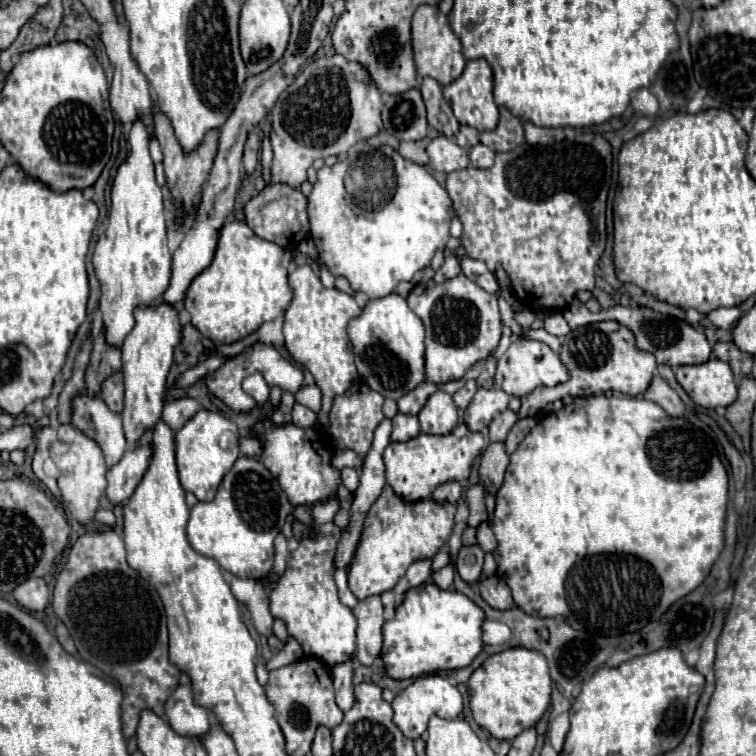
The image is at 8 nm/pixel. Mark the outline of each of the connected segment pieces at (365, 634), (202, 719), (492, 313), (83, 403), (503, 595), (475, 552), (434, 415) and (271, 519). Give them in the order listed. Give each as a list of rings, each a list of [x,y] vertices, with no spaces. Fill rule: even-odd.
[[[367,596],[361,600],[353,614],[357,618],[357,660],[365,666],[371,666],[381,652],[381,626],[383,618],[383,602],[379,596]]]
[[[181,684],[167,698],[165,718],[171,724],[171,728],[175,728],[175,732],[179,732],[179,734],[201,738],[211,726],[211,718],[207,718],[207,716],[209,716],[207,708],[203,708],[195,702],[191,686]]]
[[[463,274],[441,284],[437,284],[435,280],[417,284],[407,296],[407,304],[425,324],[427,382],[441,386],[451,380],[461,380],[475,362],[489,358],[499,344],[503,322],[497,296],[485,292]]]
[[[85,392],[77,394],[71,406],[71,424],[99,442],[107,466],[117,464],[123,452],[127,450],[121,414],[111,412],[99,396],[87,396]]]
[[[491,576],[491,578],[481,580],[481,582],[479,582],[479,590],[481,590],[481,598],[483,598],[491,608],[497,608],[497,610],[513,608],[511,590],[507,588],[507,584],[505,584],[501,578]]]
[[[463,546],[459,550],[455,566],[457,566],[459,576],[465,582],[477,582],[479,580],[481,570],[483,570],[483,556],[485,556],[485,552],[479,546]]]
[[[443,390],[433,392],[419,412],[419,422],[421,432],[425,434],[449,434],[457,424],[457,408],[453,398]]]
[[[239,456],[219,484],[215,498],[191,508],[187,538],[197,552],[217,560],[223,570],[243,580],[261,580],[273,568],[273,540],[289,512],[293,512],[293,506],[265,464],[257,458]]]

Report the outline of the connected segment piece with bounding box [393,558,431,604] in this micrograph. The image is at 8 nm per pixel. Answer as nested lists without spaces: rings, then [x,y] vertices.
[[[425,558],[425,560],[417,560],[415,564],[411,564],[409,572],[403,576],[403,580],[399,580],[399,584],[393,588],[395,592],[395,598],[397,598],[397,604],[401,602],[405,590],[413,588],[413,586],[421,586],[423,582],[429,582],[431,580],[431,558]]]

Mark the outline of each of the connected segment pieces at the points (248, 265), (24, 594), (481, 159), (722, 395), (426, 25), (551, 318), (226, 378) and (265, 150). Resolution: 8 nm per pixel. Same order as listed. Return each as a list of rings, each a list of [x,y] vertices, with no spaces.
[[[231,220],[223,224],[213,262],[193,278],[185,296],[191,324],[215,344],[231,344],[253,334],[263,322],[275,320],[293,298],[287,282],[291,259],[288,248],[259,238],[245,222]]]
[[[29,578],[13,590],[13,596],[25,610],[43,610],[49,600],[49,590],[43,578]]]
[[[477,144],[469,150],[469,160],[475,168],[491,168],[495,162],[495,152],[483,144]]]
[[[707,360],[707,364],[697,366],[679,366],[675,376],[697,406],[717,408],[735,402],[735,378],[729,364],[723,364],[721,360]]]
[[[419,6],[413,16],[413,52],[415,52],[415,66],[421,78],[429,76],[437,80],[441,86],[451,84],[457,80],[465,68],[465,58],[461,54],[461,42],[457,34],[451,30],[449,18],[437,6]]]
[[[551,312],[551,314],[545,316],[545,330],[549,334],[553,334],[553,336],[559,336],[559,338],[569,334],[569,326],[567,326],[567,322],[565,322],[561,312]]]
[[[257,342],[257,344],[249,346],[249,348],[245,348],[241,354],[229,358],[229,360],[213,374],[213,380],[211,380],[211,376],[207,376],[207,388],[209,388],[211,394],[215,394],[219,400],[223,400],[231,410],[235,410],[235,412],[251,412],[253,406],[255,406],[255,400],[251,400],[251,398],[243,392],[241,384],[243,384],[243,380],[245,380],[247,376],[251,376],[251,374],[255,374],[255,372],[261,372],[261,374],[263,374],[263,378],[265,378],[265,382],[269,384],[269,388],[279,386],[283,392],[295,394],[295,392],[303,386],[303,372],[301,372],[297,366],[293,366],[291,362],[287,362],[273,346],[267,346],[267,344]]]
[[[265,136],[261,142],[261,166],[263,166],[263,180],[267,186],[271,184],[271,162],[273,162],[273,150],[269,138]]]

